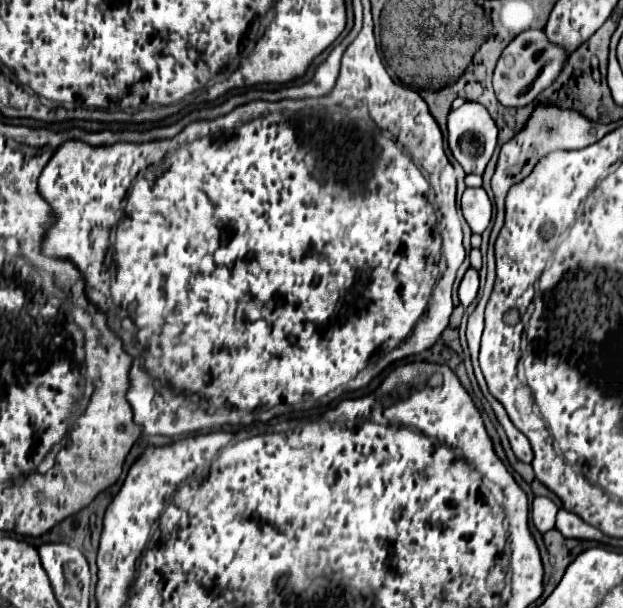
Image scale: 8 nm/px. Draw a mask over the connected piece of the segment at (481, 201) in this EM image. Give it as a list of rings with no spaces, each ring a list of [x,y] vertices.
[[[464,198],[462,202],[464,202],[462,212],[468,226],[472,228],[474,234],[482,234],[488,228],[490,216],[492,216],[490,198]]]

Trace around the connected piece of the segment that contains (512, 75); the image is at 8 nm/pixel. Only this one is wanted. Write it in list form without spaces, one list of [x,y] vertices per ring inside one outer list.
[[[526,30],[518,34],[502,52],[494,70],[494,92],[502,106],[520,108],[536,100],[536,96],[556,82],[562,66],[566,62],[566,52],[548,44],[542,30]]]

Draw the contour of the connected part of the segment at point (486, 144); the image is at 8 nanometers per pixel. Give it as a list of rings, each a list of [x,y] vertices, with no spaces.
[[[464,102],[458,110],[448,114],[448,144],[454,158],[460,162],[466,174],[482,174],[496,148],[498,128],[488,110],[478,102]]]

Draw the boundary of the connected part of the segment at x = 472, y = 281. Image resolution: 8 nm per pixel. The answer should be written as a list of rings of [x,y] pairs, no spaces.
[[[472,266],[466,270],[462,282],[460,282],[460,288],[458,288],[458,296],[460,296],[460,302],[464,306],[468,306],[478,294],[478,270],[474,270]]]

